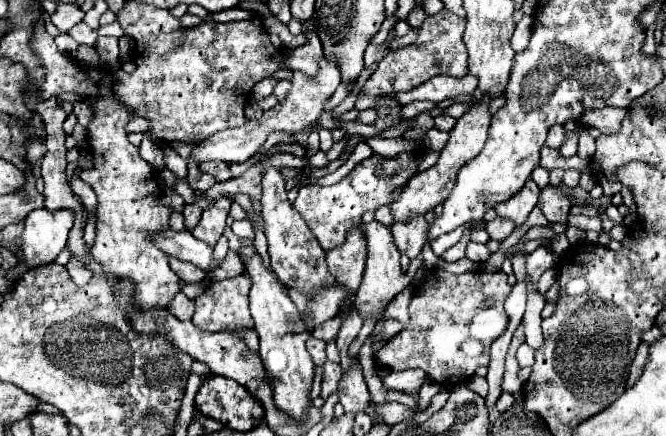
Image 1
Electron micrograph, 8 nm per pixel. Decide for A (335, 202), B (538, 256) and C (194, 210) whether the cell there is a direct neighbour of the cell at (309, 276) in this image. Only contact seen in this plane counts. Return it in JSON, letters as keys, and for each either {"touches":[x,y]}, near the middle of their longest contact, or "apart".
{"A":{"touches":[308,227]},"B":"apart","C":"apart"}

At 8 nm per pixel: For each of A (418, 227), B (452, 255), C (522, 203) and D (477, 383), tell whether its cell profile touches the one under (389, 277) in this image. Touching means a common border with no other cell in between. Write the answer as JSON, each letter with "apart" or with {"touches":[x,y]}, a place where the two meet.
{"A":{"touches":[393,241]},"B":"apart","C":"apart","D":"apart"}

